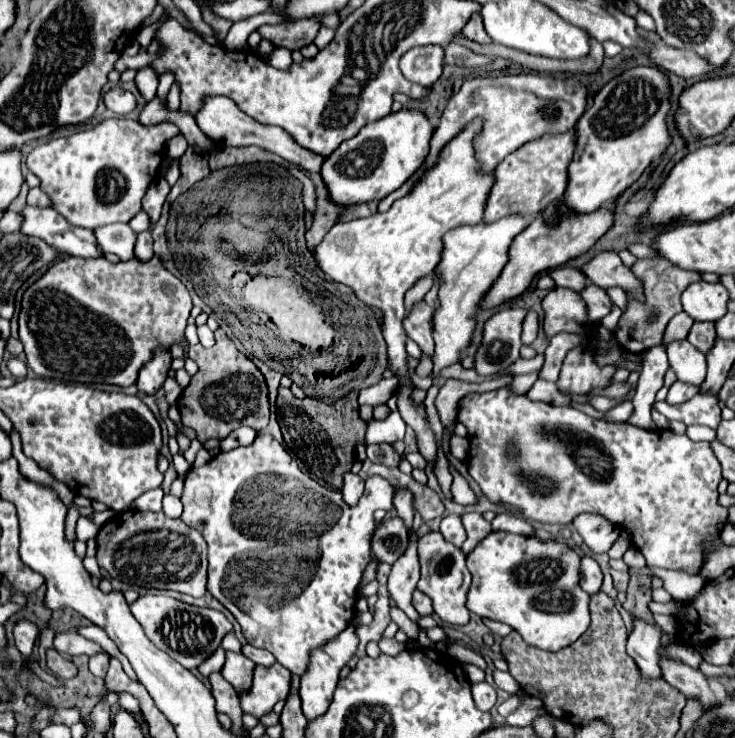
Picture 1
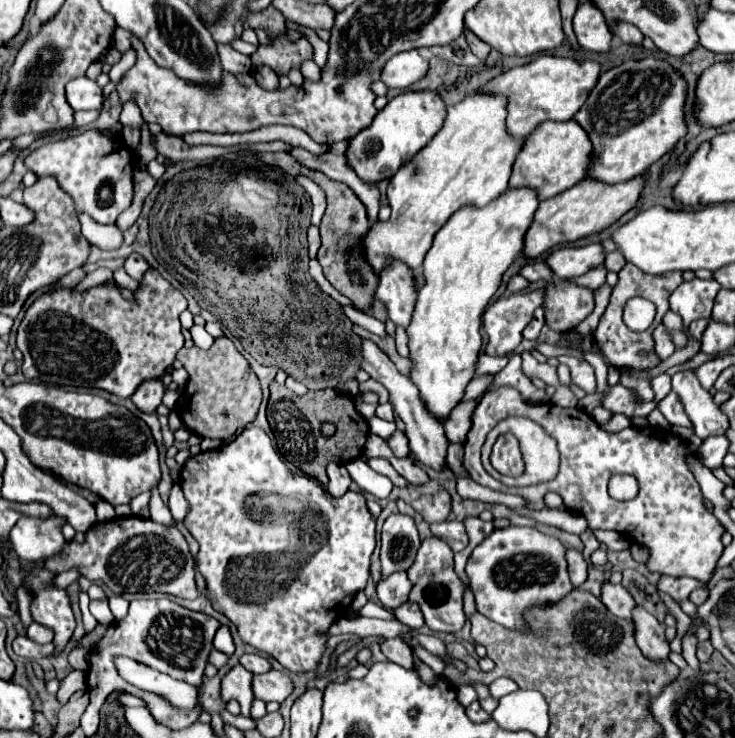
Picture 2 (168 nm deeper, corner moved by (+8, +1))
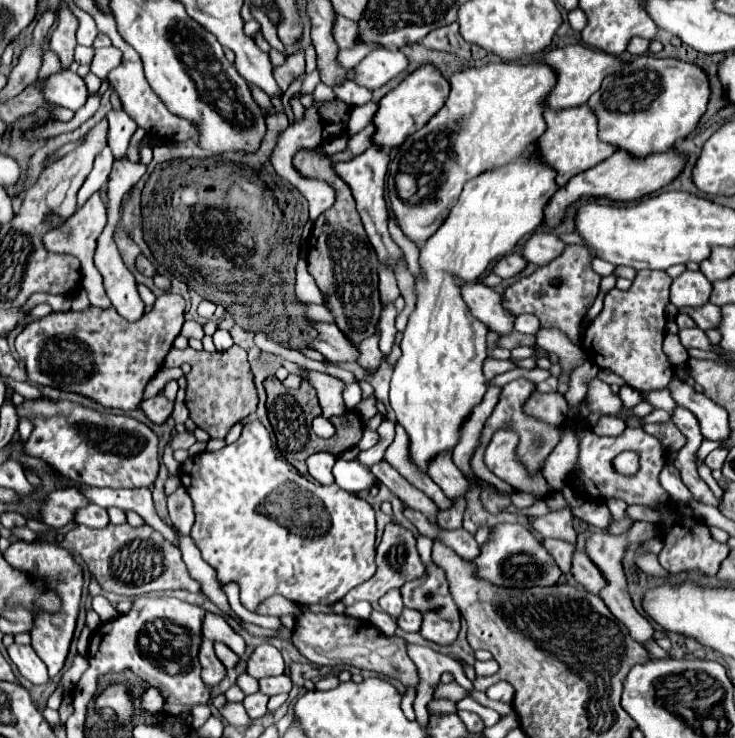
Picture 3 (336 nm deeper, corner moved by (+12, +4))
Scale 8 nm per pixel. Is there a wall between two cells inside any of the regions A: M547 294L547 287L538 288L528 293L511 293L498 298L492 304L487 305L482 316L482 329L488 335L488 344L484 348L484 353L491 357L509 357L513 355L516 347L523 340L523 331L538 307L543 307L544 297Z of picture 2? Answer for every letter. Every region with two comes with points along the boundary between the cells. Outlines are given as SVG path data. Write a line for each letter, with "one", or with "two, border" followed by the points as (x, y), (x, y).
A: one

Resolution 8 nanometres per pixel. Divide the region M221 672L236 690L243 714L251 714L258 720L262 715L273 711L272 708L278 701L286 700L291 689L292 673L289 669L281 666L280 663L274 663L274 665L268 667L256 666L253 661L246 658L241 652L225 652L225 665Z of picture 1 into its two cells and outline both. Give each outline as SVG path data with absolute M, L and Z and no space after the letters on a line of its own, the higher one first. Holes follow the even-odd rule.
M225 652L222 675L236 690L238 697L248 692L253 685L254 670L257 666L241 652Z
M280 663L268 667L257 665L252 687L239 697L243 714L251 714L259 720L273 711L278 701L288 698L291 679L291 671Z

